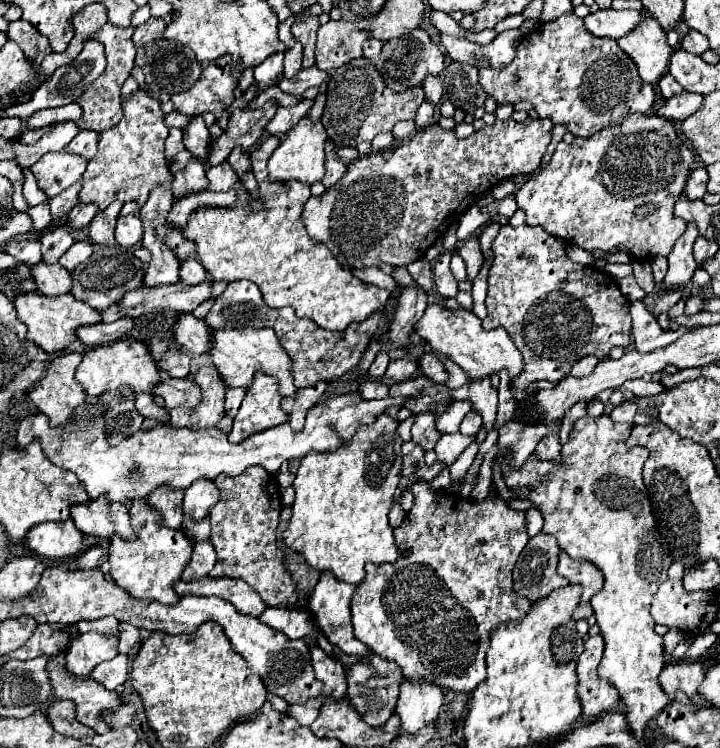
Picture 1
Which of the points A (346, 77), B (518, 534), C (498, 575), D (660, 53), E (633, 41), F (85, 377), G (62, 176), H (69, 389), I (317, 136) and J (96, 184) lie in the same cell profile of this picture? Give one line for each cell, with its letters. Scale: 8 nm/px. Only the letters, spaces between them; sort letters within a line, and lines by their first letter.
A
B C
D E
F
G
H
I
J

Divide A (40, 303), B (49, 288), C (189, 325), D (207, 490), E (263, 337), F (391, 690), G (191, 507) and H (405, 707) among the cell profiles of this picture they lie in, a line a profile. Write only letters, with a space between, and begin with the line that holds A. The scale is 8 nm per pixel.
A
B
C
D G
E
F
H

